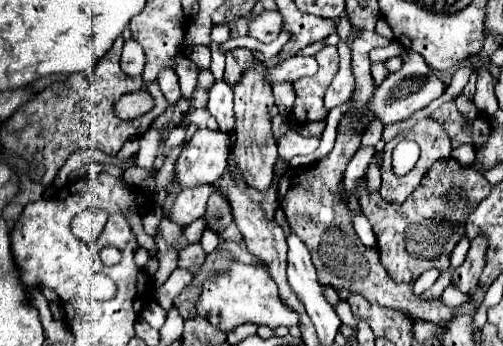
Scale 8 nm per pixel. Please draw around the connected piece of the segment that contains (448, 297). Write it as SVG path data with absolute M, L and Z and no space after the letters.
M449 286L449 288L445 288L445 292L441 294L441 298L443 298L443 302L447 304L447 306L461 306L463 302L467 302L467 300L471 300L471 294L469 292L461 292L457 286Z

